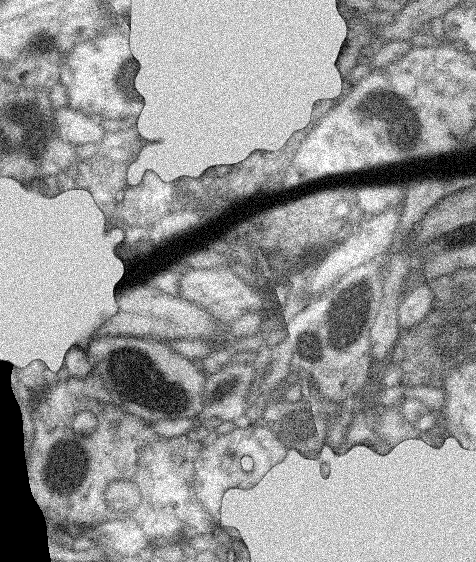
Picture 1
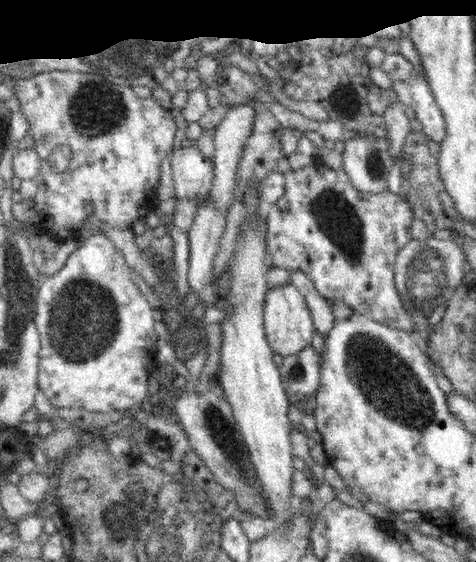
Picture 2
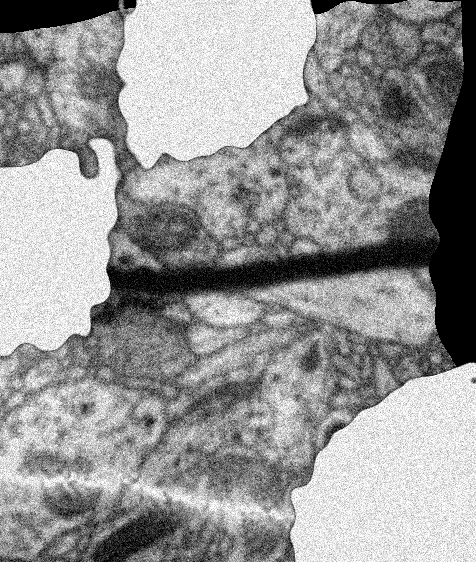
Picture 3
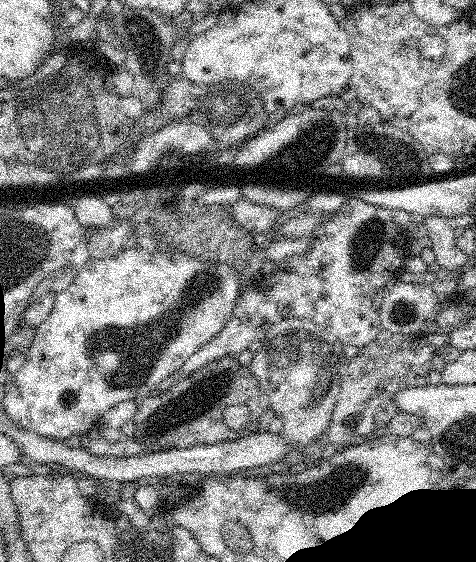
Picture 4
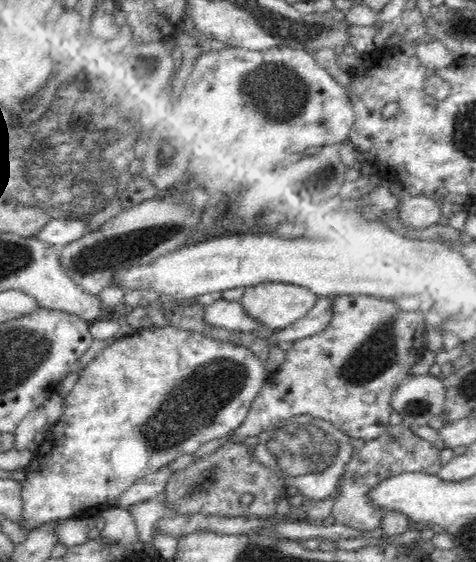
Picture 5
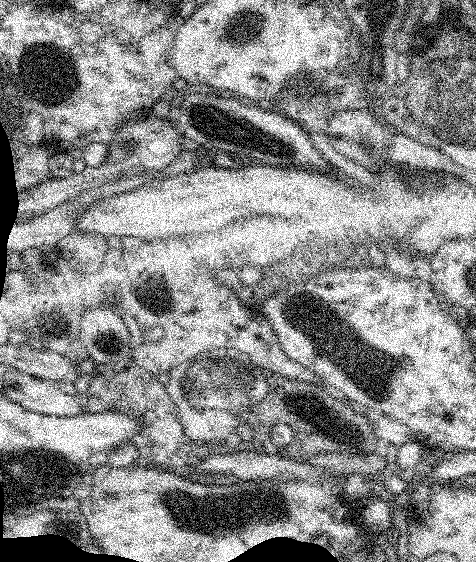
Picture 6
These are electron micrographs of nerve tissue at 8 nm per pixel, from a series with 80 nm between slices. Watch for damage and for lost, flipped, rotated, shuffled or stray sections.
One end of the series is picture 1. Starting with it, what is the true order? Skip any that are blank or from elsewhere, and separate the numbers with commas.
1, 3, 4, 6, 5, 2

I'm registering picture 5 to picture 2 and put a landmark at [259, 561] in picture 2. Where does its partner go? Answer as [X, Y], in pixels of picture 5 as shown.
[31, 256]

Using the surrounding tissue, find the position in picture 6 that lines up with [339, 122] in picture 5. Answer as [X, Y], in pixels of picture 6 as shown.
[187, 64]

